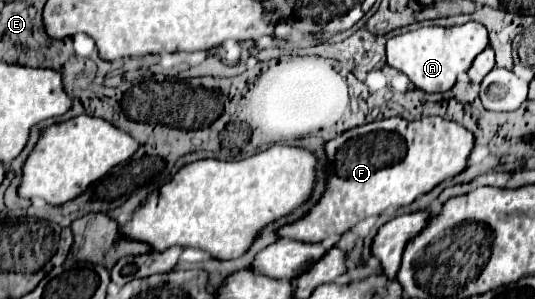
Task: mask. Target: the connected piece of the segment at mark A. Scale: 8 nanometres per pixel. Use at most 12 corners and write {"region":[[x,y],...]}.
{"region":[[474,21],[386,43],[390,67],[426,93],[448,91],[490,39]]}

